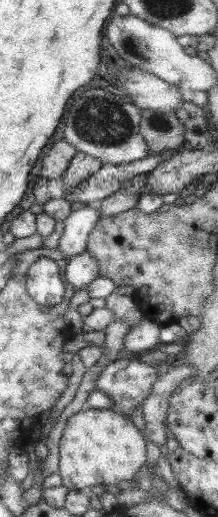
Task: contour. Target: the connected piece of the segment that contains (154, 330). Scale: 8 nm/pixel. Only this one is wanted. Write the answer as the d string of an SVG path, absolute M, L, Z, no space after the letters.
M142 318L135 325L132 325L125 338L127 356L136 357L157 349L160 346L161 327L162 324L147 318Z

